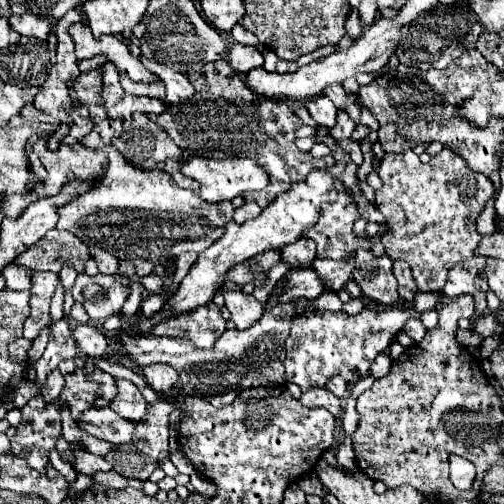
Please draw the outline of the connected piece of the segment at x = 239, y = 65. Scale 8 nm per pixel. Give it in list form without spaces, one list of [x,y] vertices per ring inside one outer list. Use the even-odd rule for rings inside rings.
[[[233,41],[233,43],[229,43],[227,61],[237,73],[245,75],[245,71],[257,69],[257,67],[263,65],[263,55],[255,47],[247,47],[247,45],[241,45],[241,43]]]

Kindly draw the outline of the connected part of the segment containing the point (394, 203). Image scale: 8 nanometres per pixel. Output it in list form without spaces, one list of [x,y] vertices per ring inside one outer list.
[[[447,147],[429,163],[421,163],[411,149],[403,153],[385,153],[379,165],[379,177],[383,187],[375,191],[375,207],[389,227],[389,231],[381,235],[387,255],[391,259],[401,257],[411,265],[419,291],[441,291],[449,267],[461,259],[473,257],[483,239],[477,231],[477,217],[495,195],[491,179],[477,175],[463,157]]]

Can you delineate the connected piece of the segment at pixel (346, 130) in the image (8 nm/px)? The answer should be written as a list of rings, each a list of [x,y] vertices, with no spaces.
[[[339,109],[339,111],[337,111],[337,125],[333,127],[331,137],[335,137],[335,139],[341,139],[341,137],[351,137],[353,129],[355,129],[355,121],[347,115],[347,111]]]

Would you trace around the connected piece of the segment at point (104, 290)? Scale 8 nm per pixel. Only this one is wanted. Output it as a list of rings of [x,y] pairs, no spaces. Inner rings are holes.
[[[77,275],[73,285],[73,297],[85,307],[93,321],[105,321],[111,315],[119,315],[125,299],[129,297],[129,285],[117,283],[111,275]]]

